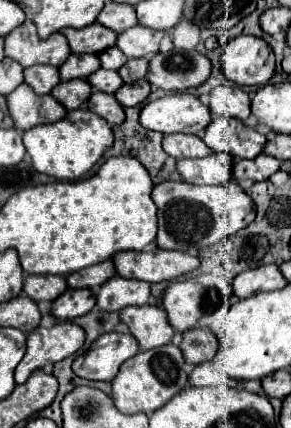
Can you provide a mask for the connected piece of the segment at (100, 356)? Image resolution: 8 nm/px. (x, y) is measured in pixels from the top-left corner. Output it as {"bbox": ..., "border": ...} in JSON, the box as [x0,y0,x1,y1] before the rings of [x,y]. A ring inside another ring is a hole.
{"bbox":[72,332,138,380],"border":[[[108,332],[72,362],[72,370],[88,380],[112,380],[122,362],[138,352],[138,342],[132,334]]]}

